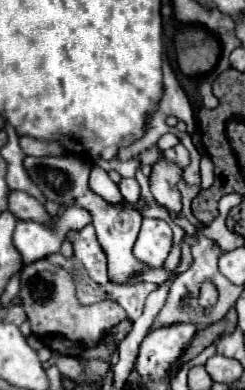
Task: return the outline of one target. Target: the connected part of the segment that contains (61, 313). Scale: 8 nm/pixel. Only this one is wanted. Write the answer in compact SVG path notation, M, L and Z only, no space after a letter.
M40 258L32 262L30 266L24 266L20 272L20 298L22 308L26 310L28 322L32 326L32 332L36 336L62 336L74 342L98 342L104 332L108 332L112 326L120 324L126 314L124 310L112 302L104 300L92 306L82 306L74 292L74 280L72 274L66 272L60 266L52 266L46 258Z

